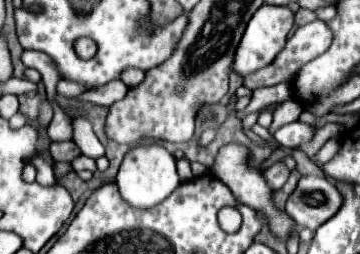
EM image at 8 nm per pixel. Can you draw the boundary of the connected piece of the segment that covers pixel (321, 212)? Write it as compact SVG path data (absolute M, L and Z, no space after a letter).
M303 176L289 196L285 212L297 226L317 230L327 222L343 204L341 192L327 182L325 176Z

